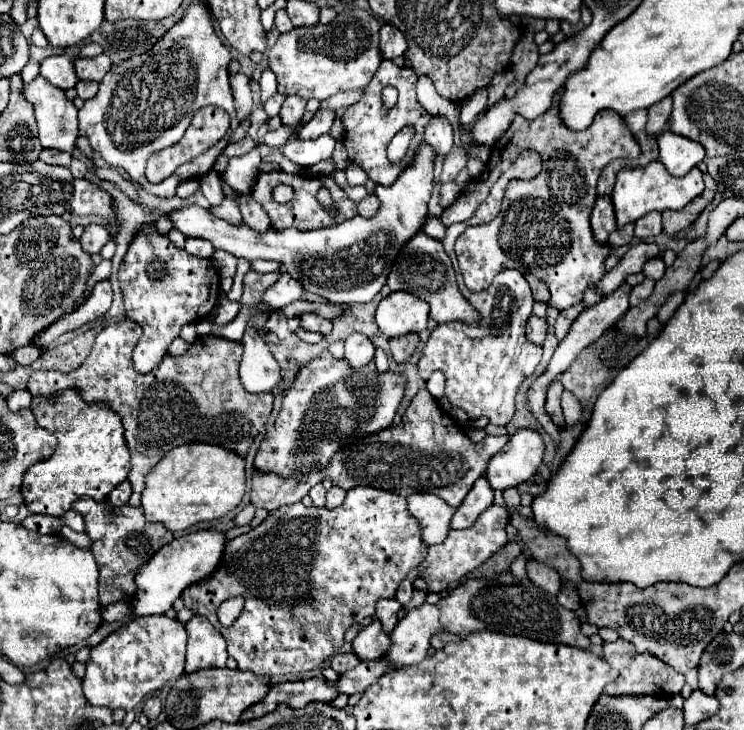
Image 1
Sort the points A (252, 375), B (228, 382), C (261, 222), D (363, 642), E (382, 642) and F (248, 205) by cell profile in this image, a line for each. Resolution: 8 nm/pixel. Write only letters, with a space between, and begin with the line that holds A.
A
B
C F
D E

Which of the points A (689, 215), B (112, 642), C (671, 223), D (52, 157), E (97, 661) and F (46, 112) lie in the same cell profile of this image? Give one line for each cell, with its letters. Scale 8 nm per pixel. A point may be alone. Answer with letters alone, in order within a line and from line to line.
A C
B E
D
F

